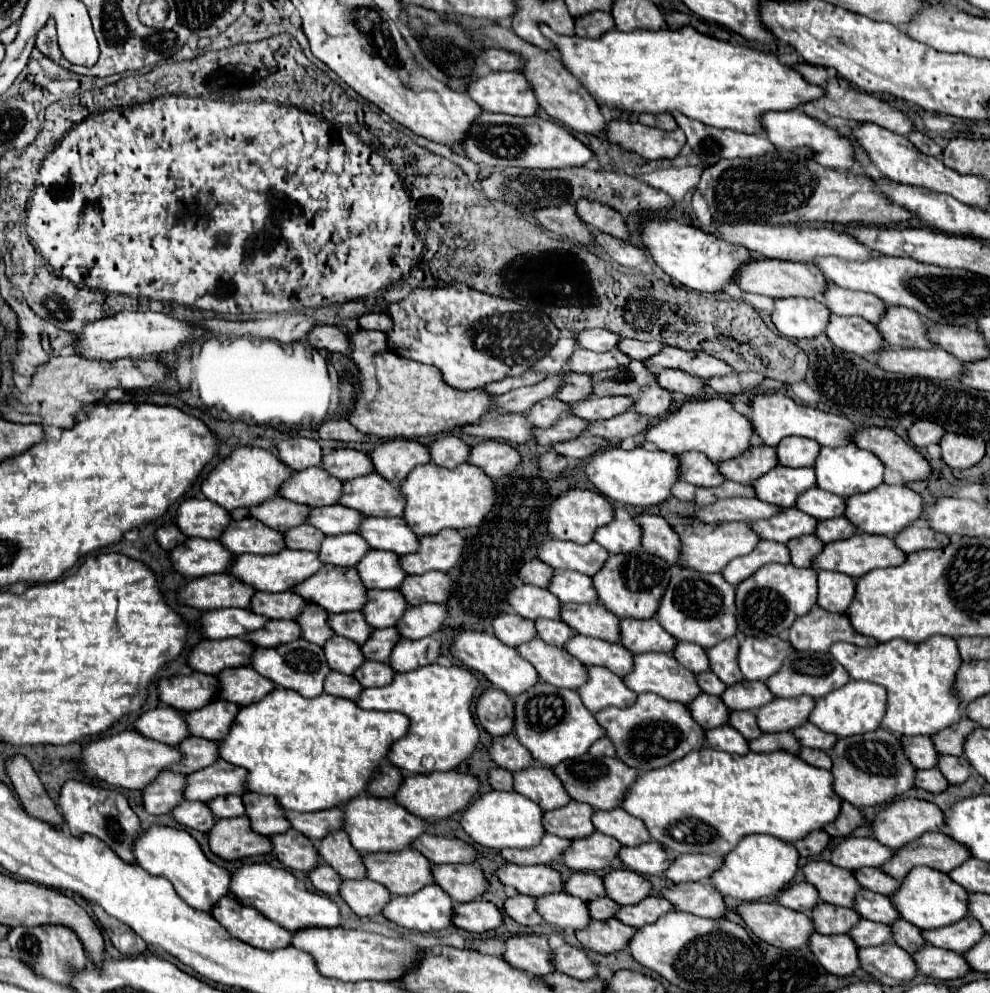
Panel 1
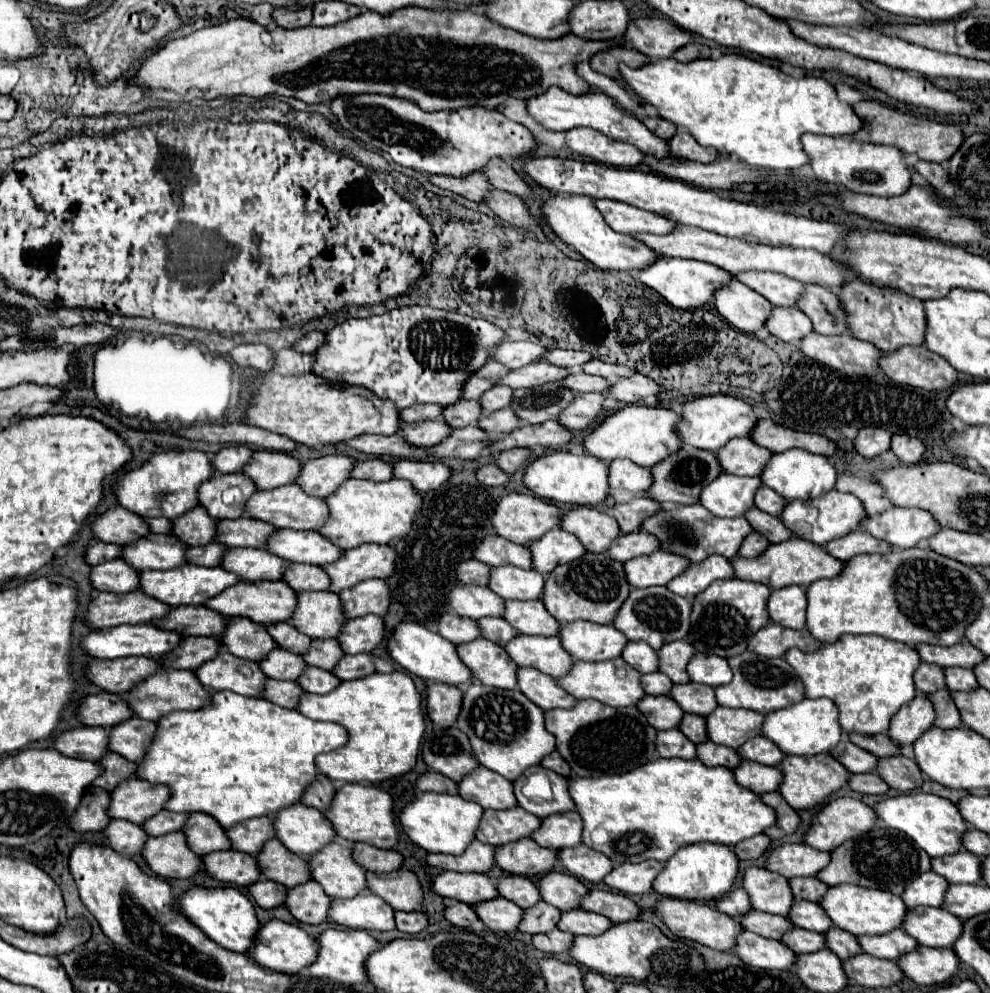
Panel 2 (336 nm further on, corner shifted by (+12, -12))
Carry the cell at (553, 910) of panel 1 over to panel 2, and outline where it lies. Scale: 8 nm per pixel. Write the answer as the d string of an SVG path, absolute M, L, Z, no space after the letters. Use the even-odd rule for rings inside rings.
M494 898L476 904L474 910L490 930L500 930L500 932L516 932L520 920L524 918L524 910L504 898Z

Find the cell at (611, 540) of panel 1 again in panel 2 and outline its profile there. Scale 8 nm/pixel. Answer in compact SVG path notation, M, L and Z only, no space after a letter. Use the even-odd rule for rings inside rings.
M554 528L548 534L544 534L540 540L528 544L532 552L532 564L534 570L540 574L552 572L552 568L560 564L568 564L580 556L584 556L586 548L572 536L570 532L564 532L562 528Z

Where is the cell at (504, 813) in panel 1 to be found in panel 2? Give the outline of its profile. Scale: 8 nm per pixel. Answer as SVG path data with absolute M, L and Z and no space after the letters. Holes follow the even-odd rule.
M426 792L412 800L400 812L400 824L408 838L428 852L440 854L462 854L472 840L476 840L476 828L484 816L484 808L476 802L468 802L462 796Z

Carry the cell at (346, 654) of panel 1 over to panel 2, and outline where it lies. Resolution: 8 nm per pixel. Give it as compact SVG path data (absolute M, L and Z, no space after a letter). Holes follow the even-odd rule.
M276 648L266 656L266 660L260 662L260 668L262 672L268 674L268 678L298 680L300 674L304 674L304 668L308 668L308 664L304 664L300 654L284 652L284 648Z

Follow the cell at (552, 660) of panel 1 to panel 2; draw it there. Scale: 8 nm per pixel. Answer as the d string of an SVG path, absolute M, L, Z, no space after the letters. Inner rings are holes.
M478 638L468 644L458 646L458 654L462 662L472 670L474 678L486 686L494 688L516 688L516 664L508 660L508 654L502 646Z

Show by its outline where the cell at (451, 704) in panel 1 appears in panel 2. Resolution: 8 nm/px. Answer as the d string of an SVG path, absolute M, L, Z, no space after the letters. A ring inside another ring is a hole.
M376 672L366 678L340 682L336 690L322 696L306 692L300 698L298 712L312 720L342 724L348 730L350 740L344 748L316 758L318 770L332 780L374 784L402 776L416 766L420 742L426 730L426 718L422 712L422 696L414 680L404 672Z

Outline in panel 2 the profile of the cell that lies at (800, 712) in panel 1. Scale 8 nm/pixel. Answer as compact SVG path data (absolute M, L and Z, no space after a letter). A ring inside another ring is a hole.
M718 706L708 716L708 736L716 744L740 748L740 744L752 740L762 732L764 714L752 710L734 710Z

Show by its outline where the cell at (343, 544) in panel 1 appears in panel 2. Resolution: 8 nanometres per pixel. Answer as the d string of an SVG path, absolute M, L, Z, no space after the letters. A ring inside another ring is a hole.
M230 548L224 556L222 568L236 572L242 580L258 582L258 580L282 580L284 568L292 564L288 560L280 560L280 556L272 556L268 550L260 548Z

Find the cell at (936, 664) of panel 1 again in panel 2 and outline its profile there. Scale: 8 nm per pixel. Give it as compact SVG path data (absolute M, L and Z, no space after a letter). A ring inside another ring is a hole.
M846 634L838 642L822 646L816 652L802 652L798 648L790 648L784 656L790 666L798 672L798 676L804 680L806 696L820 698L826 696L836 702L840 710L840 726L846 732L860 732L860 734L884 734L890 728L892 716L916 696L914 686L914 672L920 666L920 654L902 642L878 638L878 636L852 636Z

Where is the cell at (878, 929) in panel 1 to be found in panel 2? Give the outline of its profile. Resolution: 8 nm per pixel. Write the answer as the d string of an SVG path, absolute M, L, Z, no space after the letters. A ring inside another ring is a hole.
M794 928L790 930L782 942L786 946L790 946L796 954L806 954L806 952L816 952L816 950L824 950L824 934L818 932L810 932L810 930L802 930L802 928Z

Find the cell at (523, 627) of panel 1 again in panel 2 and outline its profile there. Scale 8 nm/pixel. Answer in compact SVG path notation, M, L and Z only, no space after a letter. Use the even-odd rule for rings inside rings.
M444 614L438 622L438 628L440 628L440 634L454 644L466 644L480 638L478 622L456 614Z

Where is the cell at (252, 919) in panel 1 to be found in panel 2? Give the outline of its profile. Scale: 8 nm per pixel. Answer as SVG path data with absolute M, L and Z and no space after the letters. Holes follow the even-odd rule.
M274 918L260 928L260 938L256 940L256 944L252 944L252 948L248 948L246 956L256 960L264 968L284 972L284 974L296 974L316 960L316 952L318 952L316 940L312 940L302 928Z

